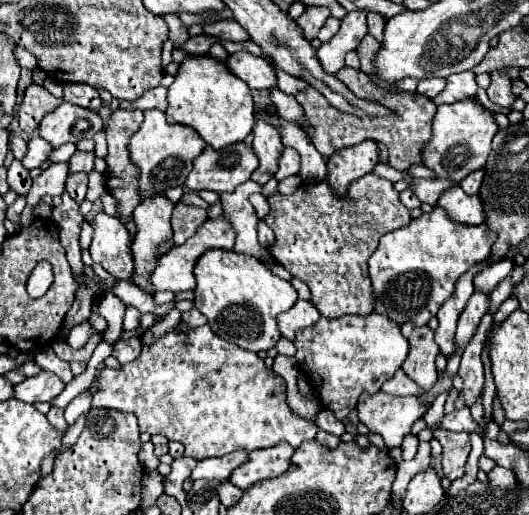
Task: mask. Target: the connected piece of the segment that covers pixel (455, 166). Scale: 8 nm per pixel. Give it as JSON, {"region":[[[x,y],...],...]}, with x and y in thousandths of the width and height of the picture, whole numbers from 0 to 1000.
{"region":[[[879,188],[856,204],[830,204],[819,227],[819,270],[800,293],[800,317],[819,328],[830,348],[856,348],[868,355],[890,332],[917,320],[940,250],[936,219],[917,212],[905,192]]]}

